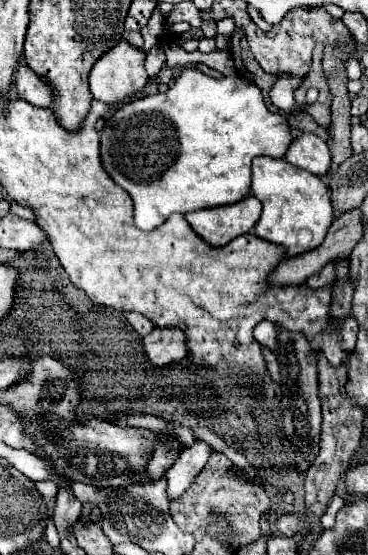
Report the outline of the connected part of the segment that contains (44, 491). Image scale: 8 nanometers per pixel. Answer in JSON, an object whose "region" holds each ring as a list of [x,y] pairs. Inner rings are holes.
{"region":[[[39,481],[35,482],[35,489],[43,497],[48,509],[48,515],[53,515],[58,491],[57,485],[52,481]]]}

